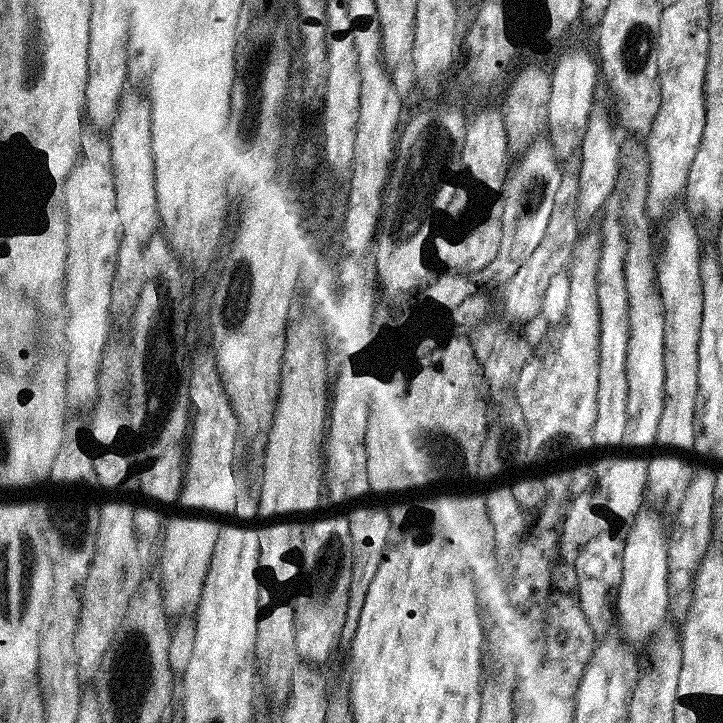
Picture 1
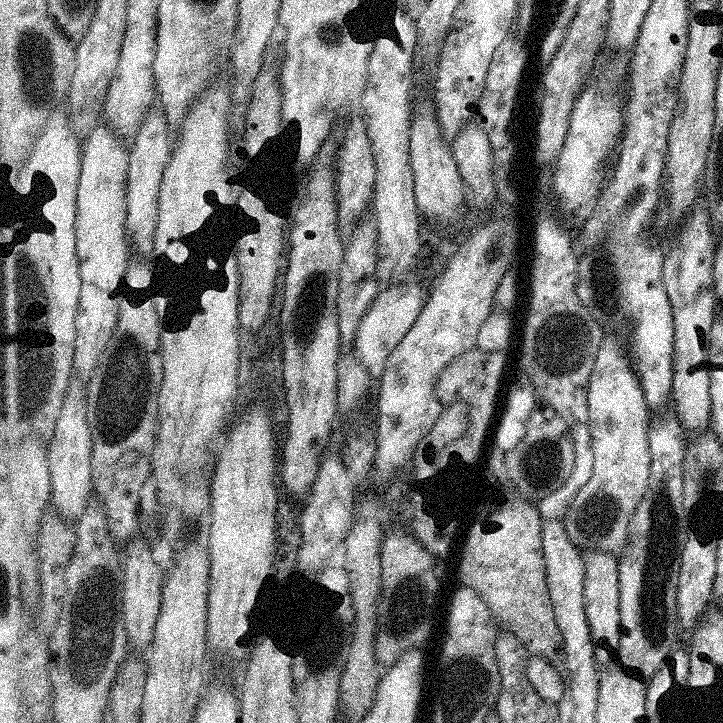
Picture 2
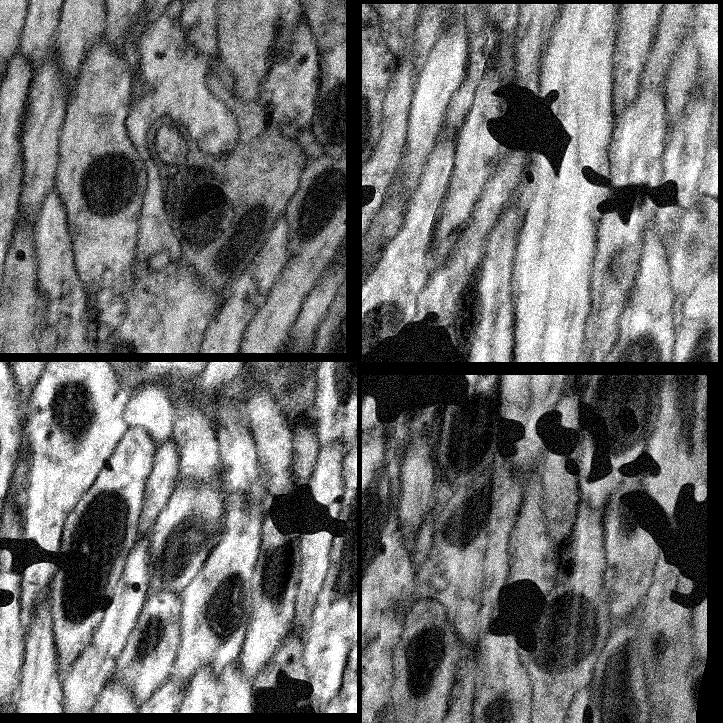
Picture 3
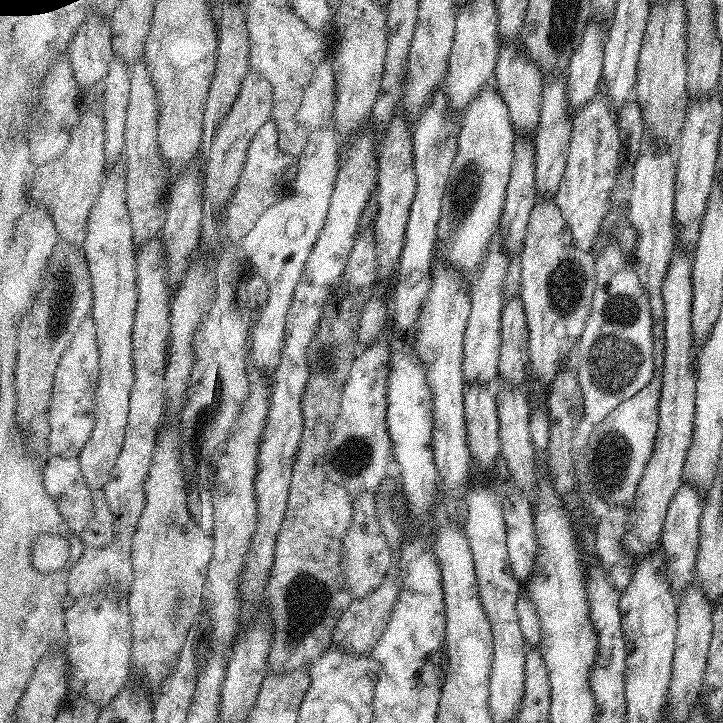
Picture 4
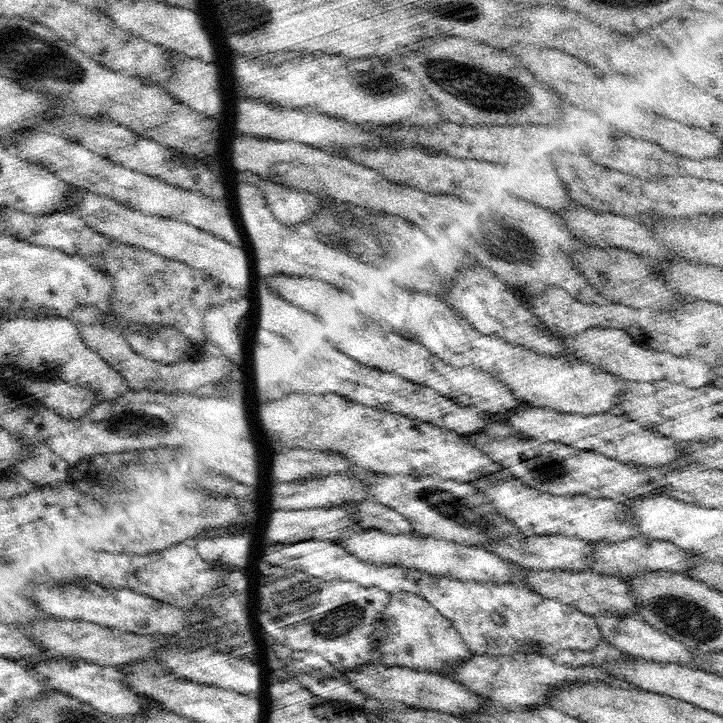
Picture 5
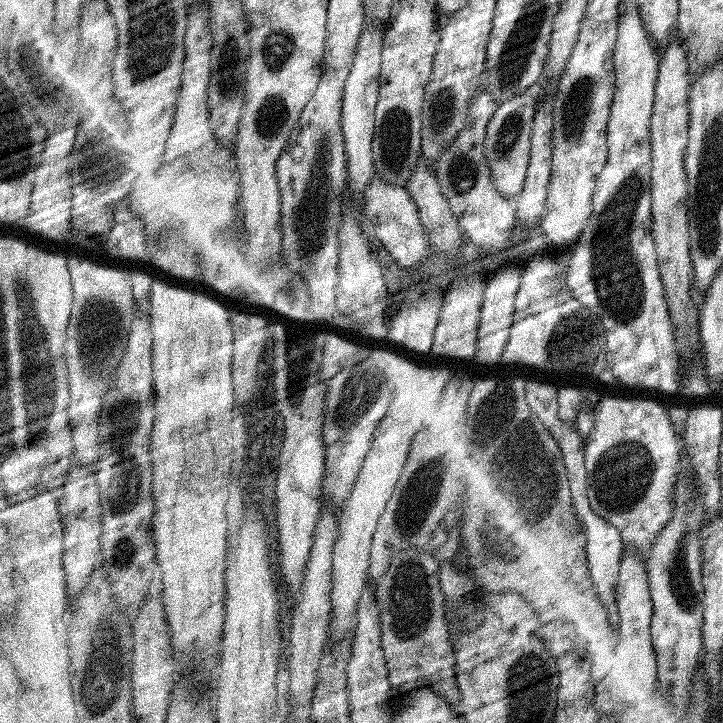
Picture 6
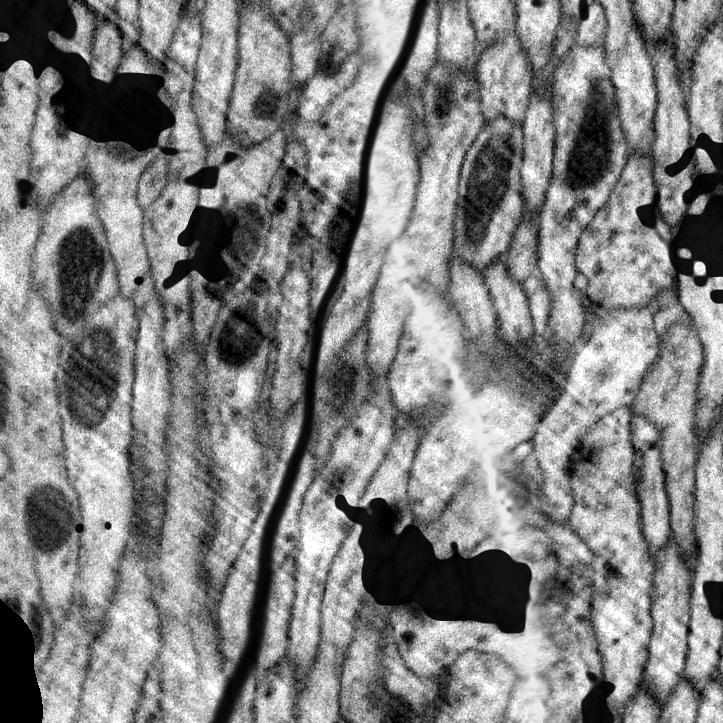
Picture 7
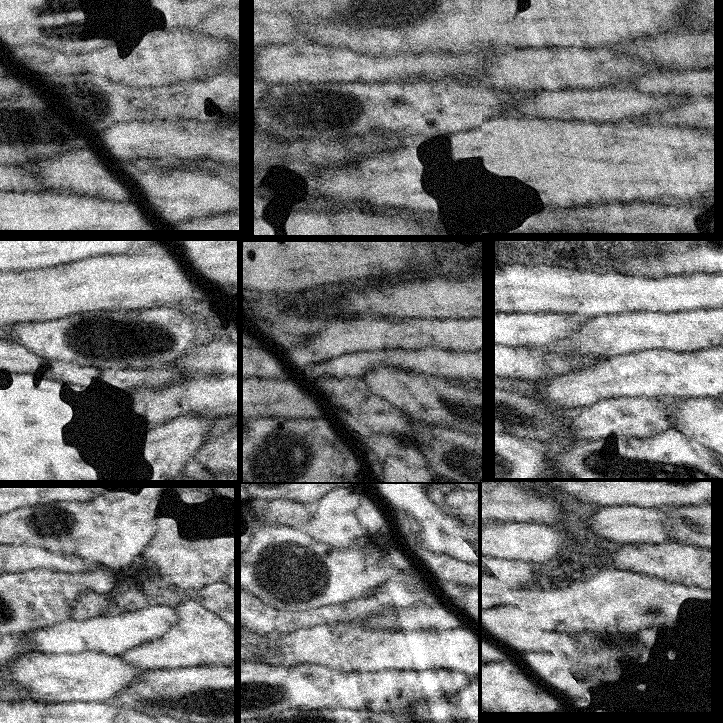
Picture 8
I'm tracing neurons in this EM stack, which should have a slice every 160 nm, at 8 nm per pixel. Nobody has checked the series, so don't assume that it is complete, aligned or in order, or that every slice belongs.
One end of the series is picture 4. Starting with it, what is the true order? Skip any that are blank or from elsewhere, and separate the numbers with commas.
4, 5, 7, 3, 6, 2, 8, 1

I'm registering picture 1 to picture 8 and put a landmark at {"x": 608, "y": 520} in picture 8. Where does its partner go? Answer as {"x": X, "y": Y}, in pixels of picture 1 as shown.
{"x": 545, "y": 76}

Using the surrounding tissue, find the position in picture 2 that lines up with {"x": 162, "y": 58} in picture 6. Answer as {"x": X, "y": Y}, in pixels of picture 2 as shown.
{"x": 210, "y": 36}

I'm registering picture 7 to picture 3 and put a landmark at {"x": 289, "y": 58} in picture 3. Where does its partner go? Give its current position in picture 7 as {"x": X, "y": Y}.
{"x": 428, "y": 664}

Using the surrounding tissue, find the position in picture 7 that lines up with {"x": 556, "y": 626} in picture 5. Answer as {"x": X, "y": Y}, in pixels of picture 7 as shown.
{"x": 575, "y": 107}

